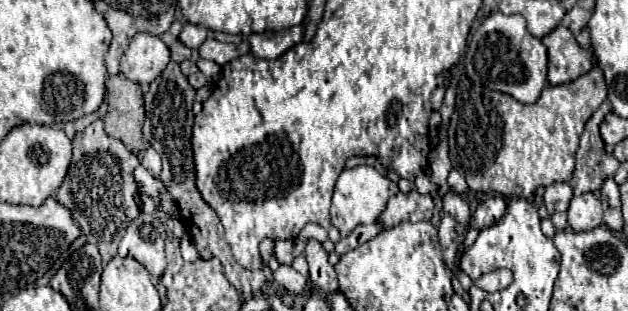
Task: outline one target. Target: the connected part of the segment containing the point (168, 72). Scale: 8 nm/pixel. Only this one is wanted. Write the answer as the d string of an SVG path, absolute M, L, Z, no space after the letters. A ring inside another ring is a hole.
M170 61L168 67L160 73L160 77L156 77L150 83L148 93L144 95L146 101L146 119L144 119L144 127L142 133L144 137L150 141L150 145L160 153L162 157L162 183L168 189L168 193L178 201L180 207L180 217L182 217L182 225L186 227L186 231L190 233L200 257L208 259L208 257L218 257L224 265L224 273L228 277L228 281L240 291L246 293L252 289L252 271L242 269L236 259L232 257L232 251L224 239L224 227L218 219L218 215L214 213L214 209L200 197L194 181L196 181L196 173L194 173L194 157L192 157L192 123L194 123L194 113L192 113L192 103L194 103L194 95L196 91L188 85L186 77L180 73L180 65L176 61Z

